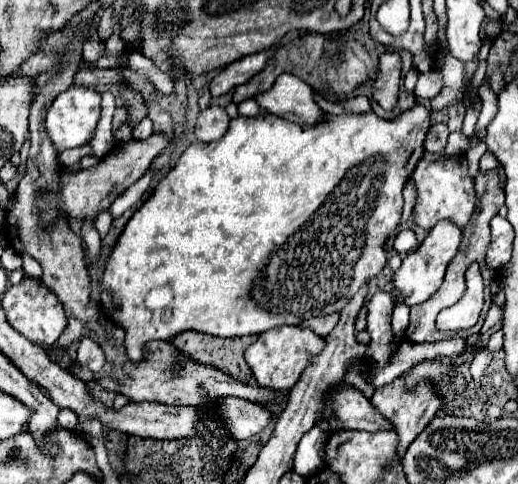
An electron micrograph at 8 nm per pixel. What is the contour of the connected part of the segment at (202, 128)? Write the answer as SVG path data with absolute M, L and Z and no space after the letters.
M209 107L199 113L195 123L195 135L203 143L219 141L229 127L229 115L223 107Z

